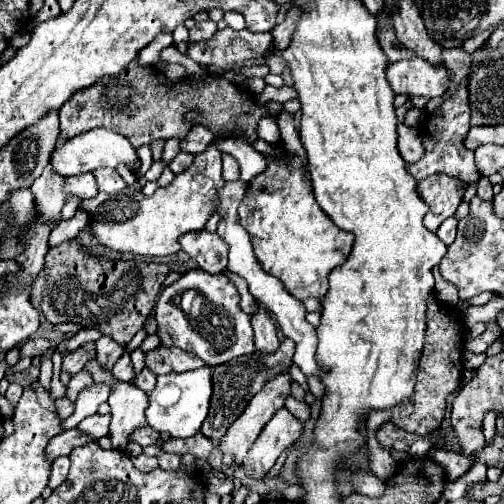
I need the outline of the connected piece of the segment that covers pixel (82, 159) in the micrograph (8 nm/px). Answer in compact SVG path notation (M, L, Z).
M94 128L90 132L82 132L70 140L66 140L62 146L58 146L50 158L50 164L52 164L52 170L60 176L74 176L74 174L80 174L80 172L92 172L94 168L100 168L100 166L128 166L132 170L132 166L138 162L138 154L136 150L132 148L132 144L122 136L122 134L116 134L116 132L110 132L106 128Z

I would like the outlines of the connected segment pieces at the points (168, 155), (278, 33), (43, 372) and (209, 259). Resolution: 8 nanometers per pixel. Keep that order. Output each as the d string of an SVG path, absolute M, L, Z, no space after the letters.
M166 140L166 144L164 144L164 154L162 154L164 164L170 164L170 162L176 158L178 152L180 152L180 140Z
M293 6L287 13L283 23L276 25L271 31L274 38L274 47L277 50L286 49L292 39L292 34L296 29L296 24L300 19L301 10L298 6Z
M42 358L38 380L40 380L40 384L44 384L46 390L50 390L50 380L52 380L52 360L50 358Z
M198 230L184 234L180 238L182 250L198 262L198 266L206 272L220 274L228 264L228 248L226 242L218 236L218 232Z

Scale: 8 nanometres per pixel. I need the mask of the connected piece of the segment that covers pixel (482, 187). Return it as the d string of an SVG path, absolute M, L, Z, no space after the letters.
M480 176L476 196L482 198L482 200L492 200L492 198L494 198L494 194L492 194L492 184L490 184L490 180L488 180L486 176Z

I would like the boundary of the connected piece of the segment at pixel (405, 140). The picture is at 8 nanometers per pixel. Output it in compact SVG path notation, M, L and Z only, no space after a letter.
M398 124L398 150L404 156L404 162L408 162L408 164L420 160L424 156L420 132L406 124Z

